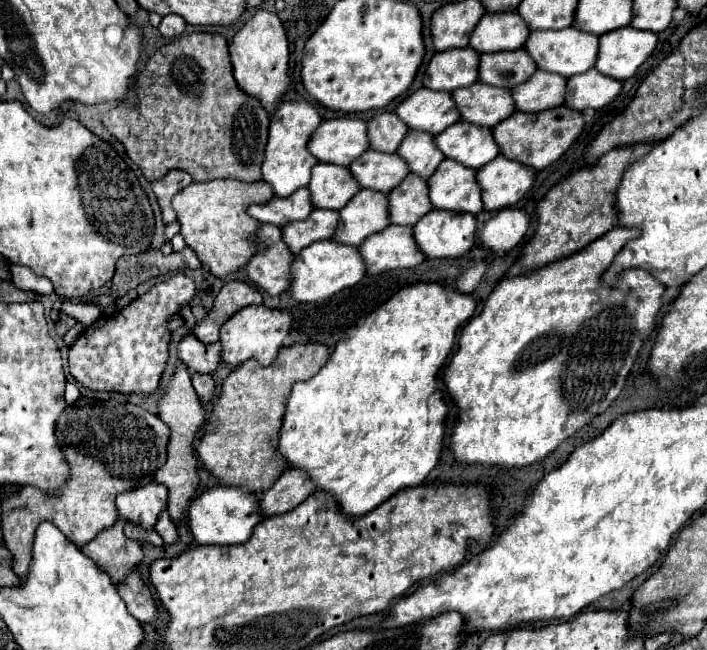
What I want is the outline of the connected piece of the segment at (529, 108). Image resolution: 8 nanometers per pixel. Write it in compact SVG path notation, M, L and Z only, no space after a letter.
M536 70L530 80L510 90L516 110L520 112L542 112L556 108L564 102L566 78L560 74L550 74Z

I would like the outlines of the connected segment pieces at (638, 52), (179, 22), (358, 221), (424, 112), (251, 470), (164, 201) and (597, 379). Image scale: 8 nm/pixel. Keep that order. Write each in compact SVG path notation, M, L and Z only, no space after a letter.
M632 26L602 34L594 68L604 76L626 80L654 52L656 40L658 36L654 32L636 30Z
M178 14L164 16L162 22L160 22L160 26L158 26L158 30L160 30L160 34L164 38L176 38L176 36L180 36L184 32L184 28L186 28L186 22Z
M360 190L350 202L340 210L340 222L332 240L338 244L360 246L360 242L380 232L390 224L388 220L388 198L376 190Z
M420 88L396 106L396 116L410 128L428 134L440 134L460 120L460 114L448 92Z
M292 344L284 346L270 366L248 360L230 372L220 386L206 432L196 446L198 460L222 486L236 486L252 494L262 494L286 470L284 458L276 452L286 398L298 380L308 380L316 374L326 364L328 356L328 348L322 344Z
M170 170L168 174L164 174L160 180L152 182L152 190L158 198L158 204L160 204L160 210L162 210L162 220L168 224L168 222L174 222L176 220L176 214L172 210L172 196L176 192L180 192L184 186L188 186L192 182L192 178L182 172L182 170Z
M612 228L608 234L600 236L596 242L592 242L590 246L586 246L584 250L580 250L578 254L572 254L570 258L564 258L560 262L552 262L544 268L538 268L530 274L522 274L522 276L510 276L504 278L494 292L488 296L484 310L474 316L462 330L460 340L458 340L458 352L452 356L450 364L442 370L442 380L446 384L446 390L458 410L456 414L456 424L452 428L450 434L450 442L448 448L456 460L458 466L466 468L472 464L482 464L482 466L502 466L502 468L522 468L522 466L530 466L542 458L546 458L550 452L554 452L566 438L570 438L574 432L578 432L582 426L586 426L592 418L596 418L598 414L602 414L620 394L624 380L642 348L642 342L648 338L648 334L652 332L658 314L662 312L662 292L664 286L654 280L648 272L644 270L628 270L624 272L624 276L620 278L620 282L610 288L606 284L600 282L602 272L610 266L610 262L614 260L614 256L622 250L622 246L630 240L636 238L638 232L632 228Z

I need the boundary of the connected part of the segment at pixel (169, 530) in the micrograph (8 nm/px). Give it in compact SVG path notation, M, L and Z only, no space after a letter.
M164 510L164 514L160 514L160 518L156 522L156 532L162 536L164 544L172 544L176 540L176 524L172 522L168 510Z

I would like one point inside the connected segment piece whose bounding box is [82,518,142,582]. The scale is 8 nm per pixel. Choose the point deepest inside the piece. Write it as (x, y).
(111, 550)

